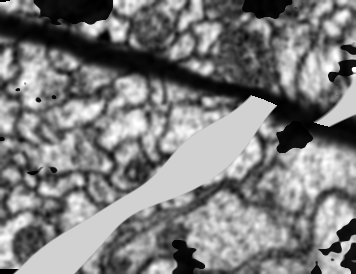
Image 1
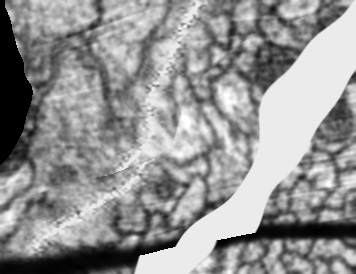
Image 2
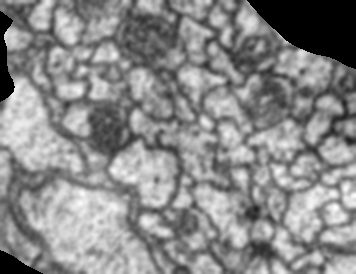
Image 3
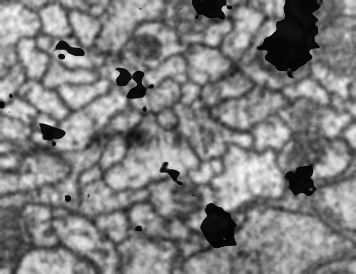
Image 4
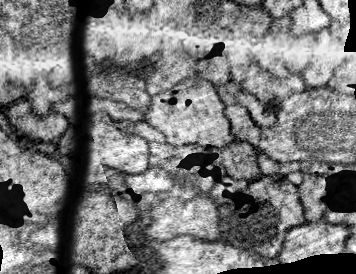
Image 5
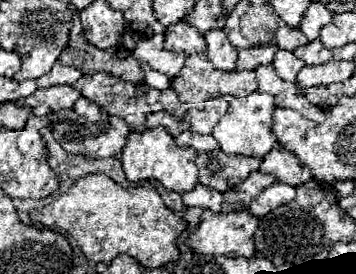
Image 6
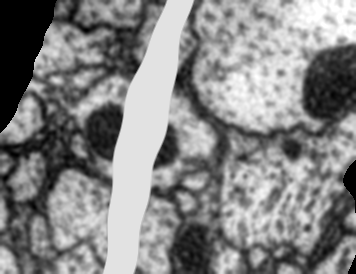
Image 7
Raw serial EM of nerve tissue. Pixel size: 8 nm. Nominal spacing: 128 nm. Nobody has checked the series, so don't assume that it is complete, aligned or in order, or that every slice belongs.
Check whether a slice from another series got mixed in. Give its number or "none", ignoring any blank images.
7

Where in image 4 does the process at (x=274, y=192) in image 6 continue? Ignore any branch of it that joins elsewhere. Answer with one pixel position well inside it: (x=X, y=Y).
(x=116, y=225)

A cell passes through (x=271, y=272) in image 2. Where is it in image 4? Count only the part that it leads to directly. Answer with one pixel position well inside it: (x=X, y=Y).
(x=76, y=98)

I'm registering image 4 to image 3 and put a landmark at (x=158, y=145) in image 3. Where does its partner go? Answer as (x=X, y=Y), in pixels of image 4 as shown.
(x=246, y=145)

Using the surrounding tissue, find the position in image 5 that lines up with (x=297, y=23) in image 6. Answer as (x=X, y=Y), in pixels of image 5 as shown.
(x=252, y=6)

